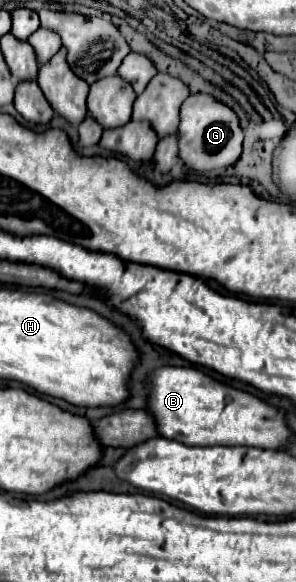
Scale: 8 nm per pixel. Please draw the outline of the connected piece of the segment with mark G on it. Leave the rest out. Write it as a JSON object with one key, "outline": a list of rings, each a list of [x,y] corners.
{"outline":[[[197,93],[189,95],[181,105],[181,123],[177,129],[179,139],[179,159],[193,171],[207,173],[213,169],[233,165],[241,155],[241,127],[237,115],[223,103],[209,95]]]}

